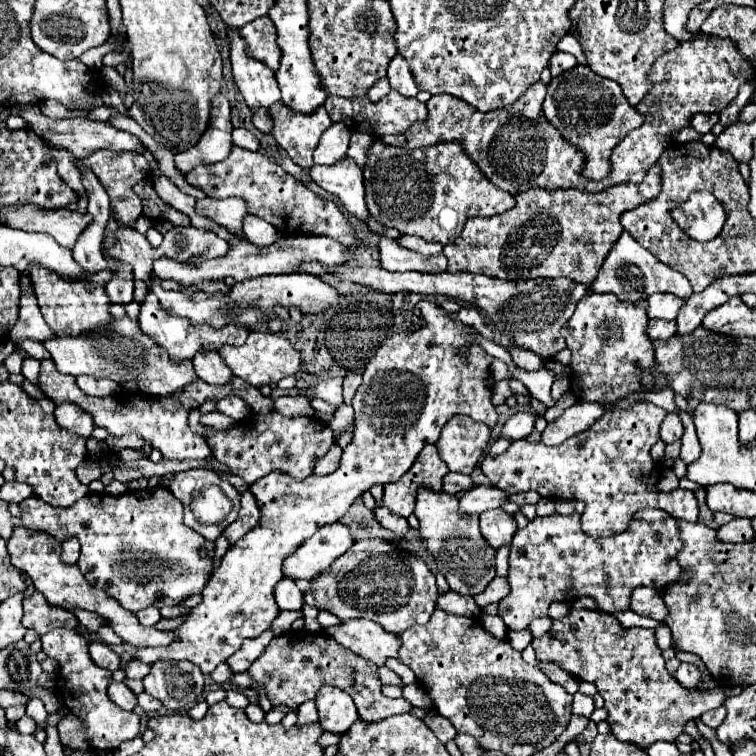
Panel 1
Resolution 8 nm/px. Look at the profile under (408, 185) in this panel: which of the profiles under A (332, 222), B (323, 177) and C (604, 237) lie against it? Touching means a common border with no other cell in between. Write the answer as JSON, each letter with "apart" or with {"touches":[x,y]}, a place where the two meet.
{"A":"apart","B":{"touches":[364,193]},"C":{"touches":[483,216]}}

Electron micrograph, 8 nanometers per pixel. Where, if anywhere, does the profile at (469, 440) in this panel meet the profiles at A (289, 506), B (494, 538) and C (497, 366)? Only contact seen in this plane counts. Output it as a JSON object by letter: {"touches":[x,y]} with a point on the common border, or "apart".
{"A":{"touches":[467,416]},"B":"apart","C":"apart"}

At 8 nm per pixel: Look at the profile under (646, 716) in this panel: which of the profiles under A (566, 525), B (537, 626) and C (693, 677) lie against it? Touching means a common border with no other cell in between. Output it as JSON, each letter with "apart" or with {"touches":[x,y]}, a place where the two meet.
{"A":{"touches":[606,612]},"B":{"touches":[544,632]},"C":{"touches":[681,685]}}

